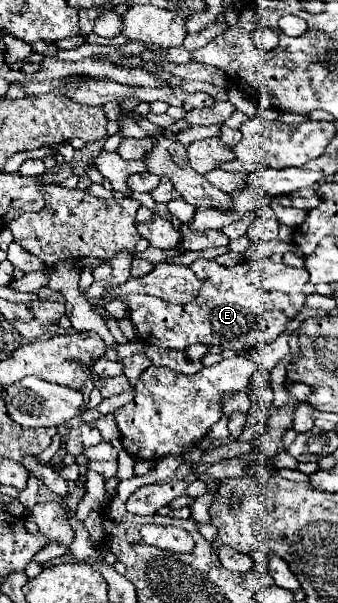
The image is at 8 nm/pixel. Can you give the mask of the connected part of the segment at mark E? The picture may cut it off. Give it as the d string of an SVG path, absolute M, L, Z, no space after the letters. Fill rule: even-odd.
M196 258L188 268L202 282L200 294L190 304L178 306L146 294L128 294L120 298L130 312L138 336L146 344L184 350L190 344L202 342L234 352L258 344L272 344L286 330L288 322L300 314L306 296L316 292L306 270L290 268L284 262L272 262L270 258L240 262L232 268L220 266L214 260Z

